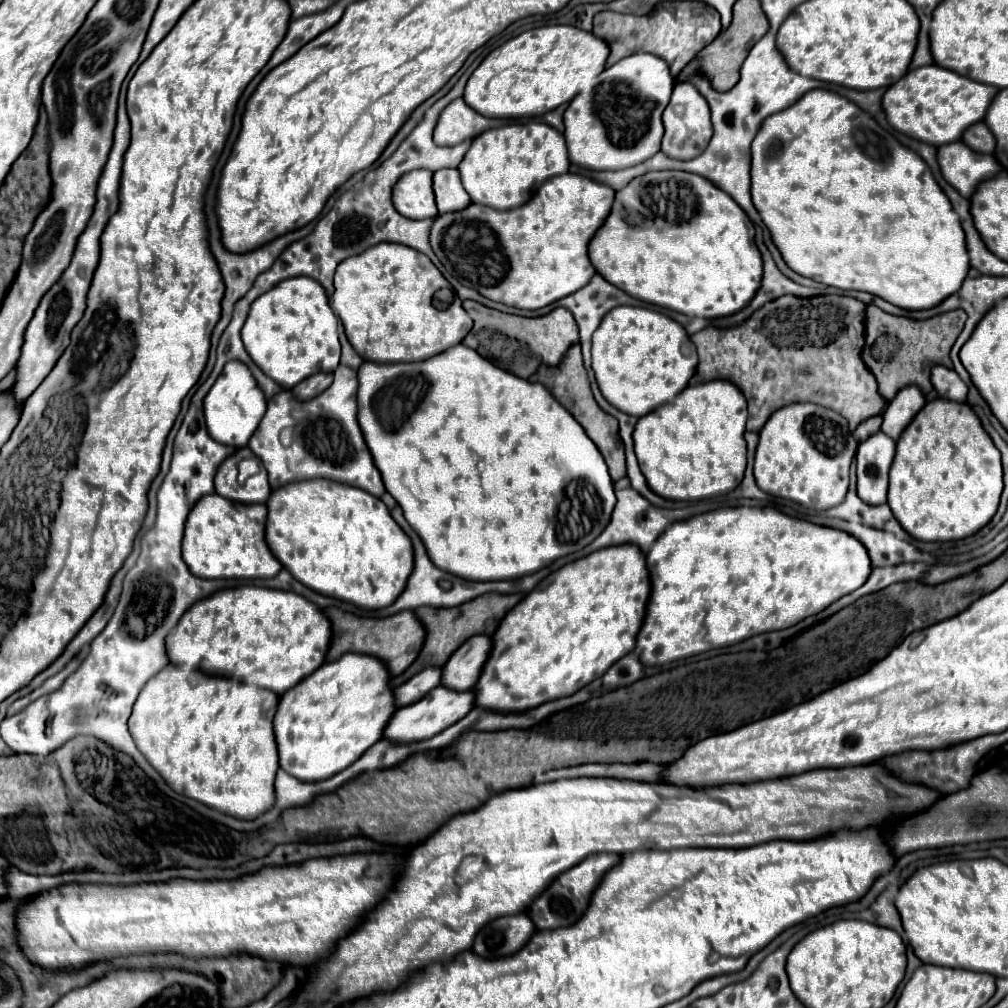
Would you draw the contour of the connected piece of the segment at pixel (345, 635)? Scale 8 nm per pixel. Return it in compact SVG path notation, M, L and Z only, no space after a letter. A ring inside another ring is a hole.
M334 607L324 609L324 613L332 623L332 637L330 637L326 661L336 661L344 653L350 653L350 651L364 653L364 655L372 655L372 657L380 659L386 665L390 677L396 677L410 667L410 663L416 659L416 655L424 643L424 629L412 611L402 611L402 613L396 613L386 619L360 619L356 615L344 613Z

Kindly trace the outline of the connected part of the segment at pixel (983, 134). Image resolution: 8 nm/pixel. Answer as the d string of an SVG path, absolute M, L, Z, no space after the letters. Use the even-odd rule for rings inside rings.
M982 121L970 125L970 129L966 129L966 133L962 135L962 141L978 153L994 153L994 149L996 149L994 135Z

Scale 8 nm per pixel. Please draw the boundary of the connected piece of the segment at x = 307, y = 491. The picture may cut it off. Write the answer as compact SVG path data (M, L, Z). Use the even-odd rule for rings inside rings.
M310 479L274 489L266 507L266 543L270 551L308 589L362 609L384 609L392 605L394 597L406 587L406 577L410 577L410 569L414 569L412 543L378 497L344 483Z

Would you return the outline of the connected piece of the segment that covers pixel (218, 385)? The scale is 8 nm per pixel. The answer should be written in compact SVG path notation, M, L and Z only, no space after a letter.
M240 361L226 363L222 375L218 377L218 381L214 383L214 387L204 399L204 417L206 417L206 427L208 427L210 437L220 441L222 445L246 447L254 429L262 421L264 413L266 413L264 393L256 385L248 367Z

